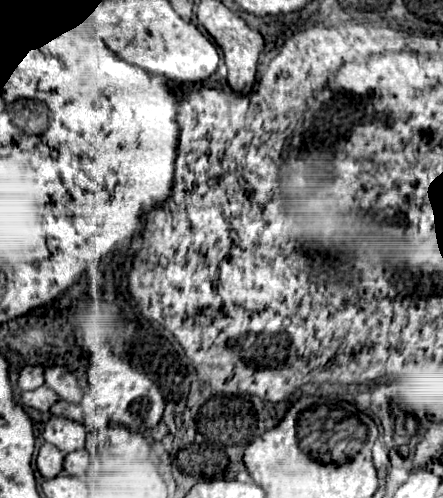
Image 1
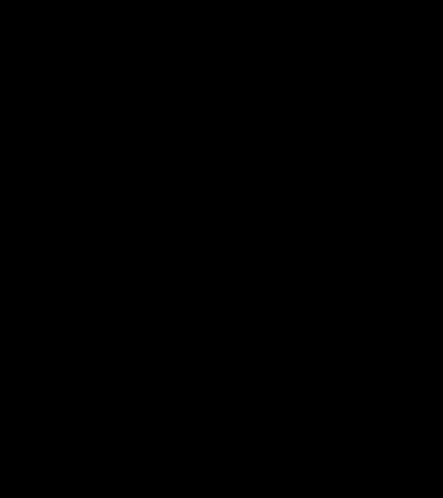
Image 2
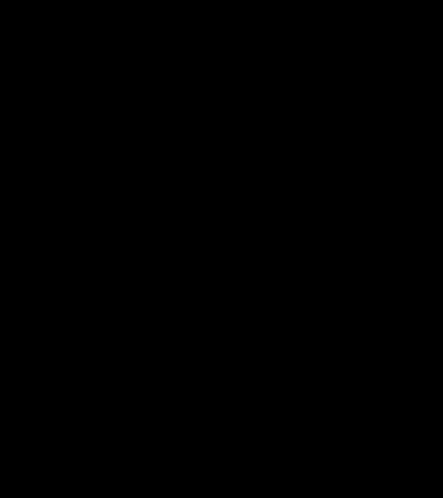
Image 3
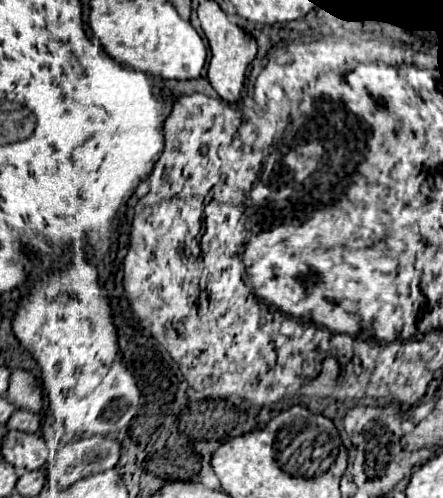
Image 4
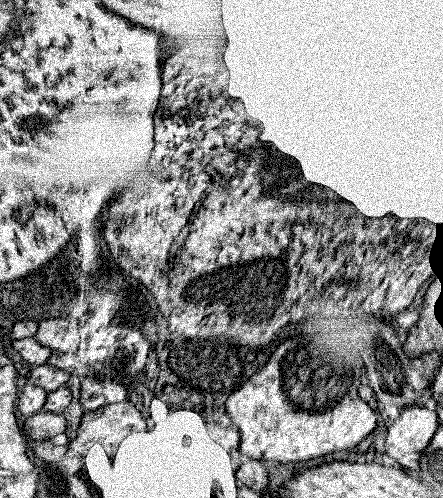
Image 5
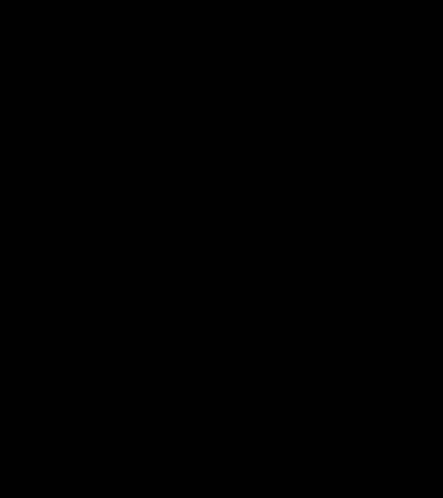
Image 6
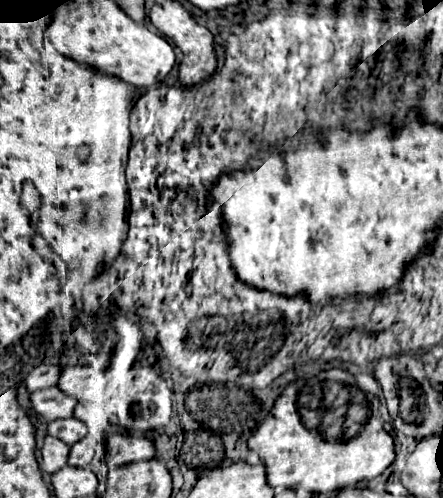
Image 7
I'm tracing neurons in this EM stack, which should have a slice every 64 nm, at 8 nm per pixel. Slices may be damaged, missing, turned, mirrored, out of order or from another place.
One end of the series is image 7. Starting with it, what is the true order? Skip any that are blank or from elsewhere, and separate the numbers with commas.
7, 5, 1, 4

